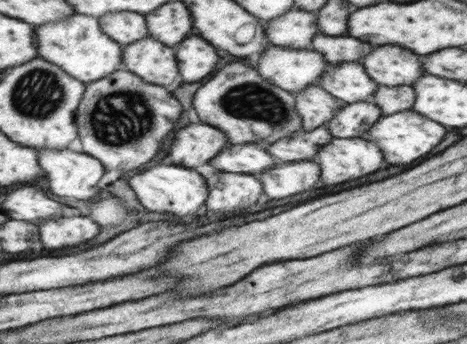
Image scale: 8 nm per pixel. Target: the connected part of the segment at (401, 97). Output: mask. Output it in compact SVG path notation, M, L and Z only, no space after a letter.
M379 84L377 91L367 100L378 105L383 116L390 116L398 112L410 110L414 105L415 90L411 86L384 86Z

